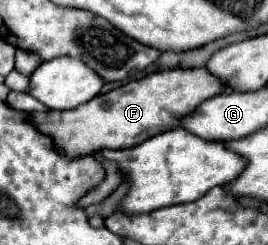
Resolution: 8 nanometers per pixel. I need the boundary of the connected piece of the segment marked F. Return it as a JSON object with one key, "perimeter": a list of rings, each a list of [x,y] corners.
{"perimeter":[[[206,67],[166,69],[150,73],[138,81],[130,81],[110,93],[96,95],[88,103],[70,111],[30,113],[32,123],[50,135],[60,151],[72,157],[92,155],[96,149],[128,149],[146,139],[180,127],[182,117],[196,111],[200,103],[224,93],[224,81],[208,73]]]}

